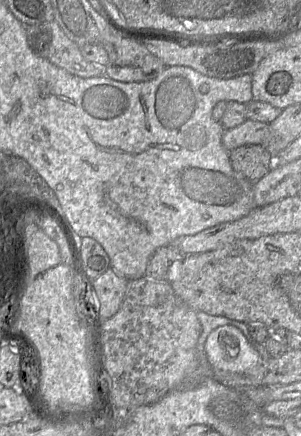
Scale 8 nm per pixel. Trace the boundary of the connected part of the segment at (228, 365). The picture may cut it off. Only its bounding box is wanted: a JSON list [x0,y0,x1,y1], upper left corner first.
[205,327,261,374]

